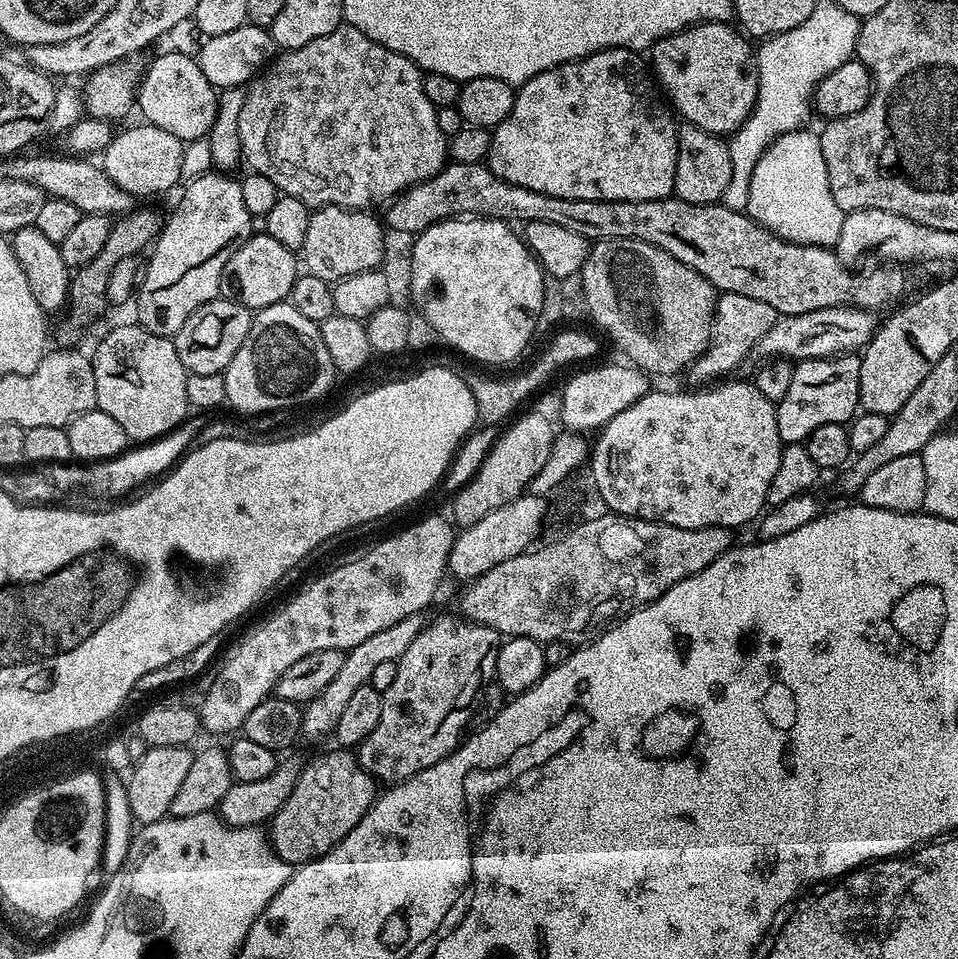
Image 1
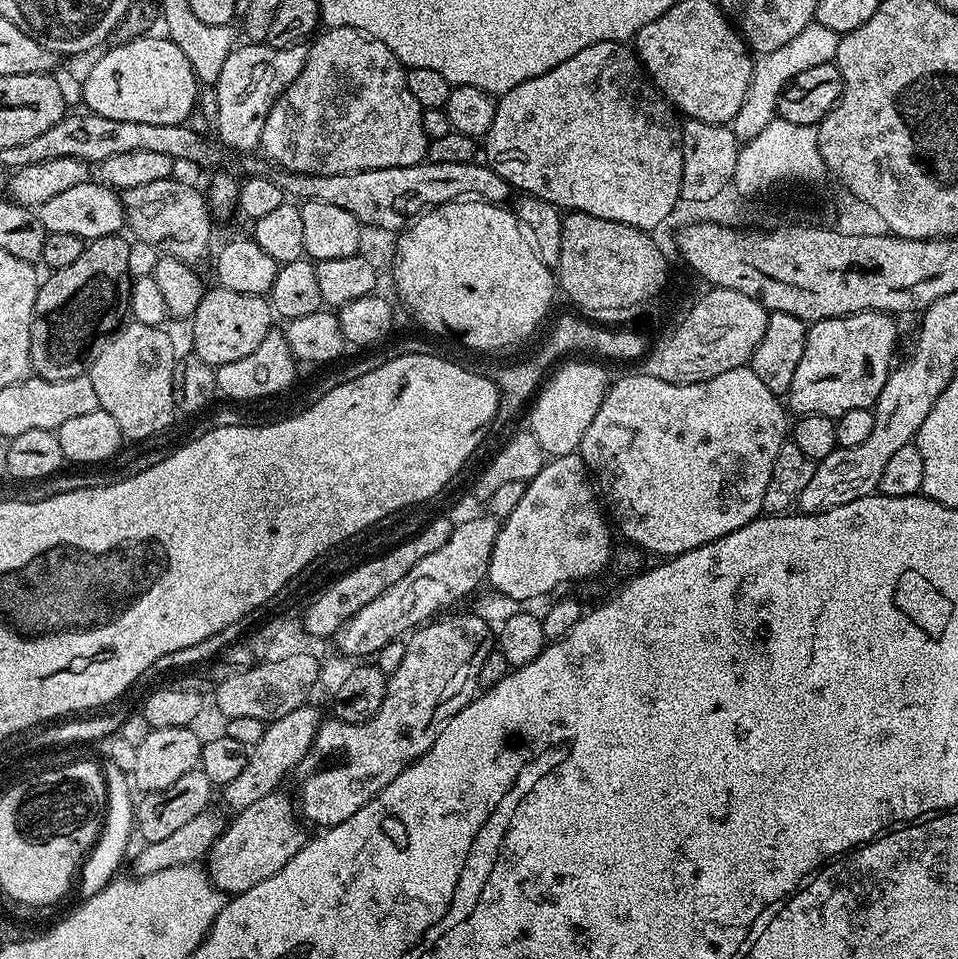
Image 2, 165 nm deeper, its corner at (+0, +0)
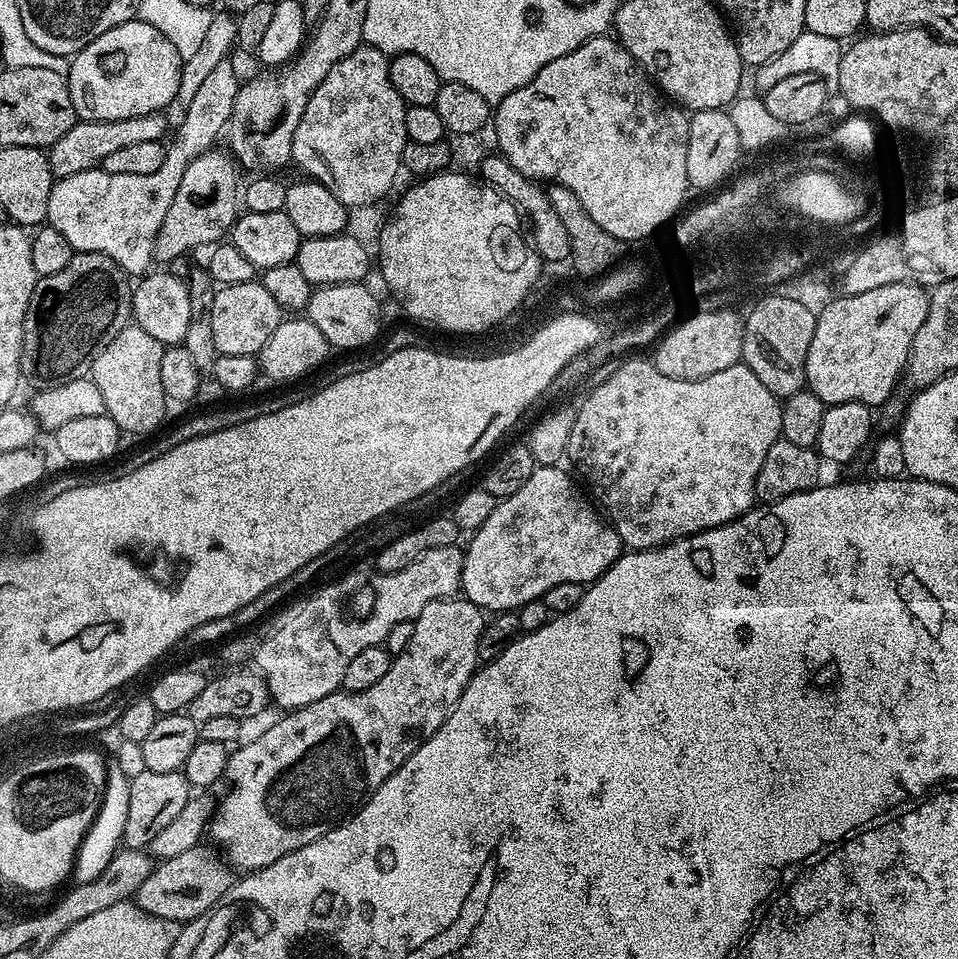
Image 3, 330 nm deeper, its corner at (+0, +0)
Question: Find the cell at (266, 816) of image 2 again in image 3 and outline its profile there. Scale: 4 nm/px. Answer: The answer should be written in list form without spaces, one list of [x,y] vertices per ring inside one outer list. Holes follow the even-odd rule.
[[[197,846],[186,850],[186,854],[178,854],[178,858],[159,861],[153,867],[150,878],[146,878],[142,886],[138,886],[134,903],[158,918],[177,922],[197,920],[200,916],[205,916],[224,899],[234,883],[233,869],[215,851],[212,852],[207,852],[204,846]]]

